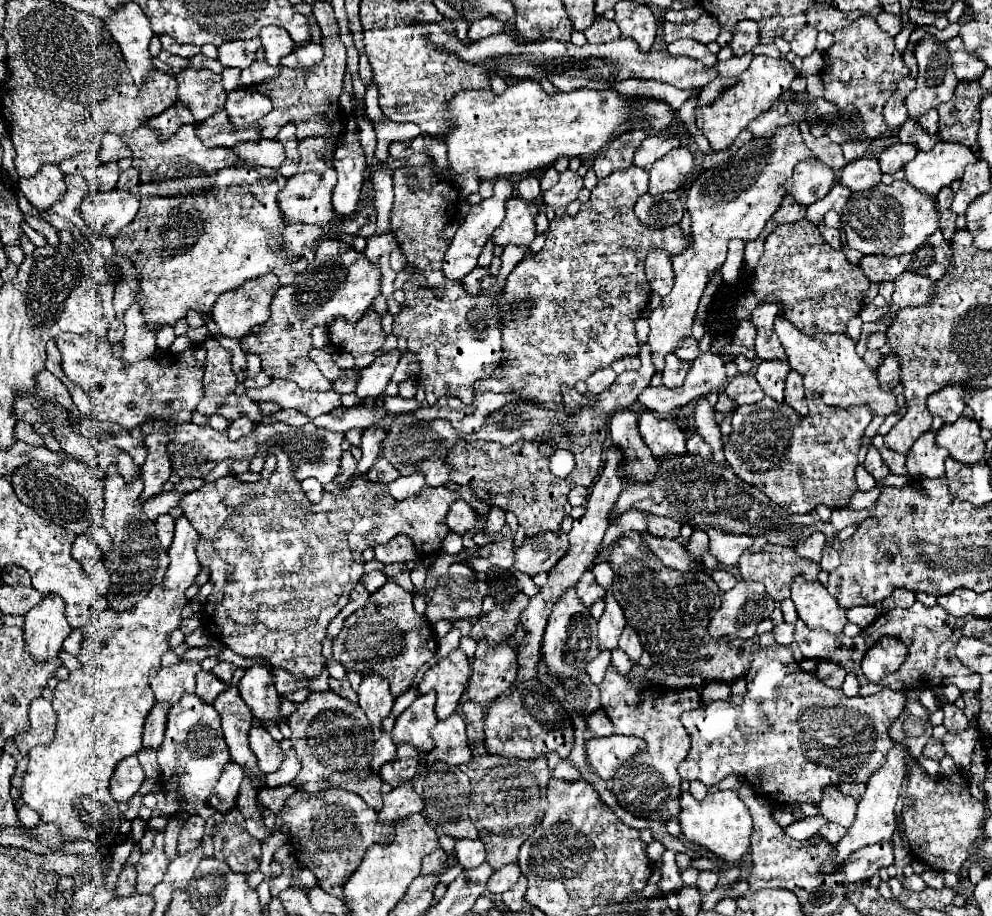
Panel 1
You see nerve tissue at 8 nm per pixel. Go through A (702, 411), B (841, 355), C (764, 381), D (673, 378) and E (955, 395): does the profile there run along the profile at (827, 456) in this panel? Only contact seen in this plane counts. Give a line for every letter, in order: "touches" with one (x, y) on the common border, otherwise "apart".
A: touches (725, 455)
B: touches (842, 406)
C: touches (777, 401)
D: apart
E: apart

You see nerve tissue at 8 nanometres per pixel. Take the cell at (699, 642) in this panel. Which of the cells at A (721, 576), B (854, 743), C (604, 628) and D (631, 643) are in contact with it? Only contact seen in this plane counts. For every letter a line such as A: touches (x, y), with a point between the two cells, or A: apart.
A: touches (715, 582)
B: touches (751, 661)
C: touches (619, 606)
D: touches (637, 636)

